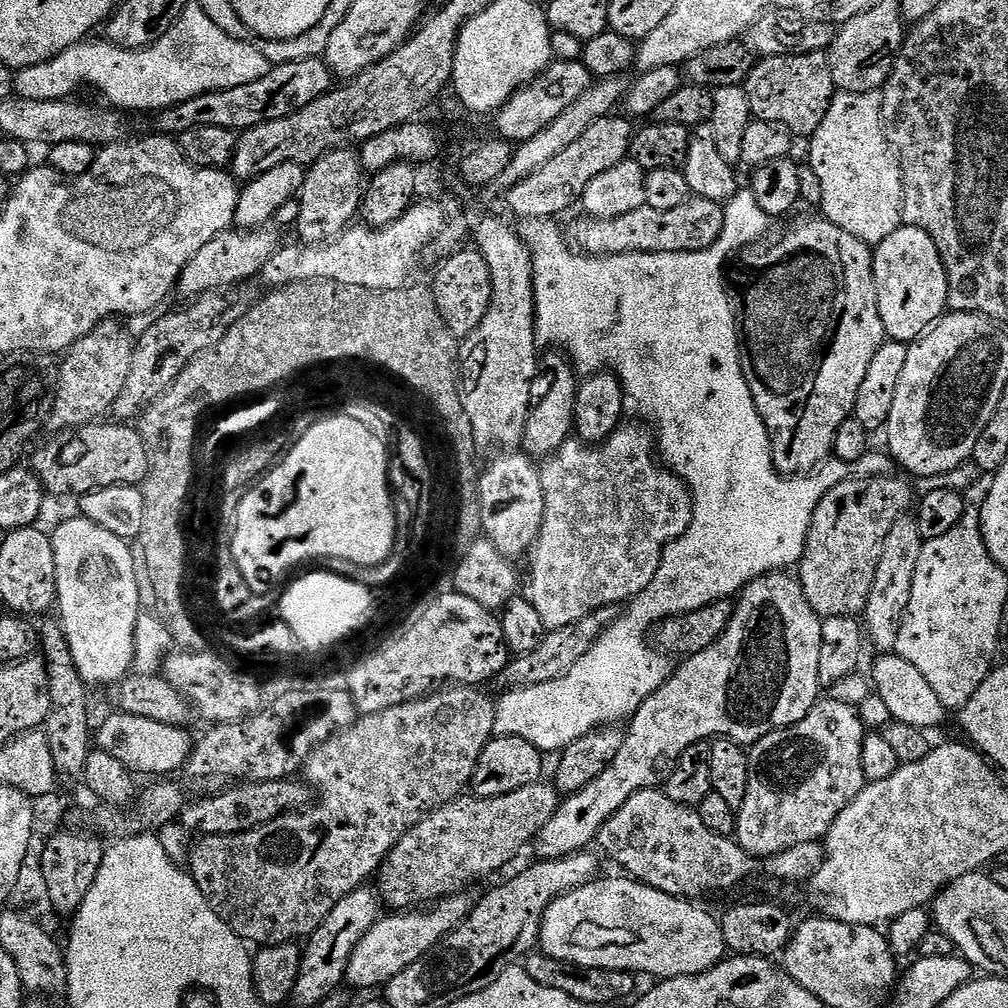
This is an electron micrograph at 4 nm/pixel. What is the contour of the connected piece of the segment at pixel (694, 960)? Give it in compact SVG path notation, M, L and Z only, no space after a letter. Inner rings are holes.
M597 878L591 884L582 886L578 890L566 893L562 898L558 898L546 910L544 921L542 922L542 930L540 931L539 951L545 952L550 958L558 958L558 962L570 962L574 966L586 966L594 970L622 970L633 974L641 974L645 972L648 976L656 976L657 981L669 980L670 978L678 978L679 976L697 976L706 970L710 970L714 965L725 959L726 949L724 947L724 939L722 938L722 930L720 929L719 919L714 915L711 916L704 908L699 908L699 903L693 902L688 898L679 896L671 896L662 890L654 890L649 884L641 884L639 880L631 878L623 878L624 880L603 880Z

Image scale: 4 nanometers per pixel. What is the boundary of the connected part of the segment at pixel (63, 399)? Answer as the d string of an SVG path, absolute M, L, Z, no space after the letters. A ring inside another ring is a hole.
M116 318L104 320L94 331L69 348L63 357L55 402L46 425L49 433L60 434L93 424L113 409L128 377L135 347L133 335L130 336L121 324Z

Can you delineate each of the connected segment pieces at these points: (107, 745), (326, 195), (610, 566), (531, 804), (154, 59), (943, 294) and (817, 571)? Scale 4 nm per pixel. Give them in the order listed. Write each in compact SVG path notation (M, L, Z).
M119 710L105 718L99 730L96 730L96 744L106 754L118 758L122 766L126 766L137 777L168 778L171 772L176 772L188 763L193 749L194 736L187 727L175 728L162 722L154 722L151 718L138 718L138 714L126 714Z
M348 146L333 148L305 171L304 184L298 193L300 213L296 216L296 232L305 245L322 246L335 240L361 211L366 195L366 169L361 157L350 149Z
M620 426L608 440L595 446L584 443L579 438L570 438L557 452L551 453L545 459L548 460L545 464L544 462L542 464L541 480L542 490L545 491L545 516L541 534L537 538L530 556L533 558L530 599L534 610L538 610L538 614L542 614L545 629L565 628L586 618L592 612L599 611L600 608L624 606L642 595L650 586L650 582L654 582L654 574L658 574L660 564L664 561L664 549L672 541L680 539L692 523L692 491L679 476L674 475L671 468L661 463L658 459L658 448L654 443L653 433L647 427L644 428Z
M541 782L514 790L514 794L482 798L475 794L465 795L434 810L422 822L418 822L394 845L379 873L379 895L383 903L392 910L412 910L417 906L428 906L446 896L455 896L468 890L475 880L484 880L504 868L524 847L531 845L539 836L542 826L554 818L560 809L562 796L555 783Z
M195 2L189 3L173 27L147 48L122 48L107 38L95 39L81 40L52 60L19 69L14 76L15 95L38 102L67 100L83 84L93 84L113 109L152 114L207 92L258 82L274 66L259 46L226 34Z
M901 226L875 245L872 253L872 269L878 298L878 314L882 318L884 335L889 341L915 342L935 325L948 308L948 271L940 257L938 246L930 234L921 228Z
M889 474L887 476L854 476L849 479L842 481L834 489L828 491L822 498L822 502L818 504L818 509L812 515L811 528L807 534L807 545L804 547L803 558L800 560L798 565L798 579L800 584L803 586L803 592L806 594L807 601L810 602L810 606L814 611L820 615L821 618L827 618L829 616L851 616L859 617L863 613L864 608L868 605L870 592L873 589L873 584L876 578L876 572L880 558L882 558L883 548L885 542L894 526L896 520L903 518L906 514L906 510L909 508L911 502L914 502L914 488L902 478L896 478L896 475Z

